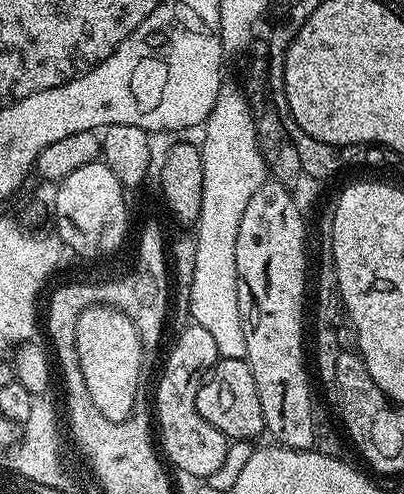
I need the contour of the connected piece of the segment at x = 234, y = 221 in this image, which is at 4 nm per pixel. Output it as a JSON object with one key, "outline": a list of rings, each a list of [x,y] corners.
{"outline":[[[223,85],[216,97],[216,105],[212,105],[212,113],[205,121],[206,140],[200,143],[203,159],[203,201],[200,205],[199,217],[192,234],[196,241],[196,269],[193,270],[191,287],[191,305],[189,318],[204,329],[216,341],[216,349],[221,358],[246,357],[244,345],[244,325],[240,317],[238,304],[238,274],[236,273],[236,233],[240,233],[240,217],[244,217],[244,209],[248,209],[248,201],[252,201],[252,193],[260,189],[268,181],[266,162],[258,144],[258,134],[254,124],[254,113],[250,110],[250,100],[241,90],[230,85]]]}

